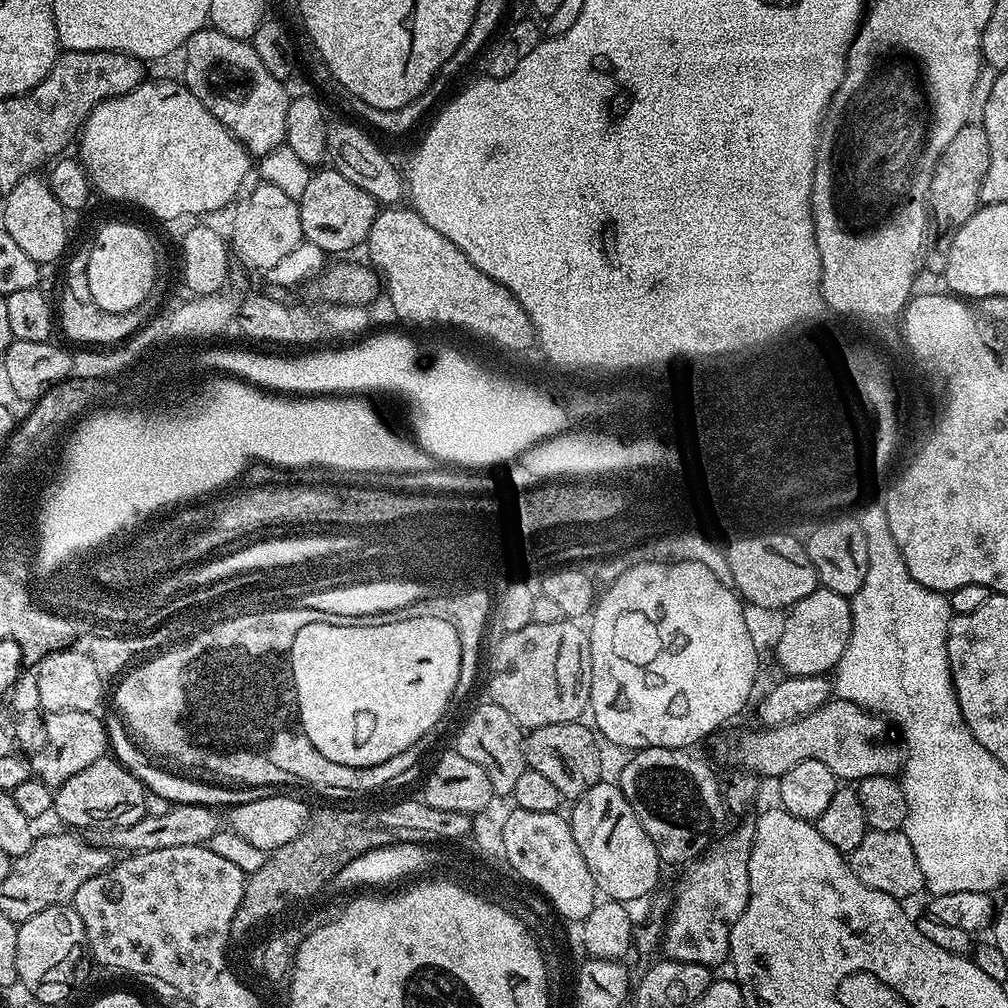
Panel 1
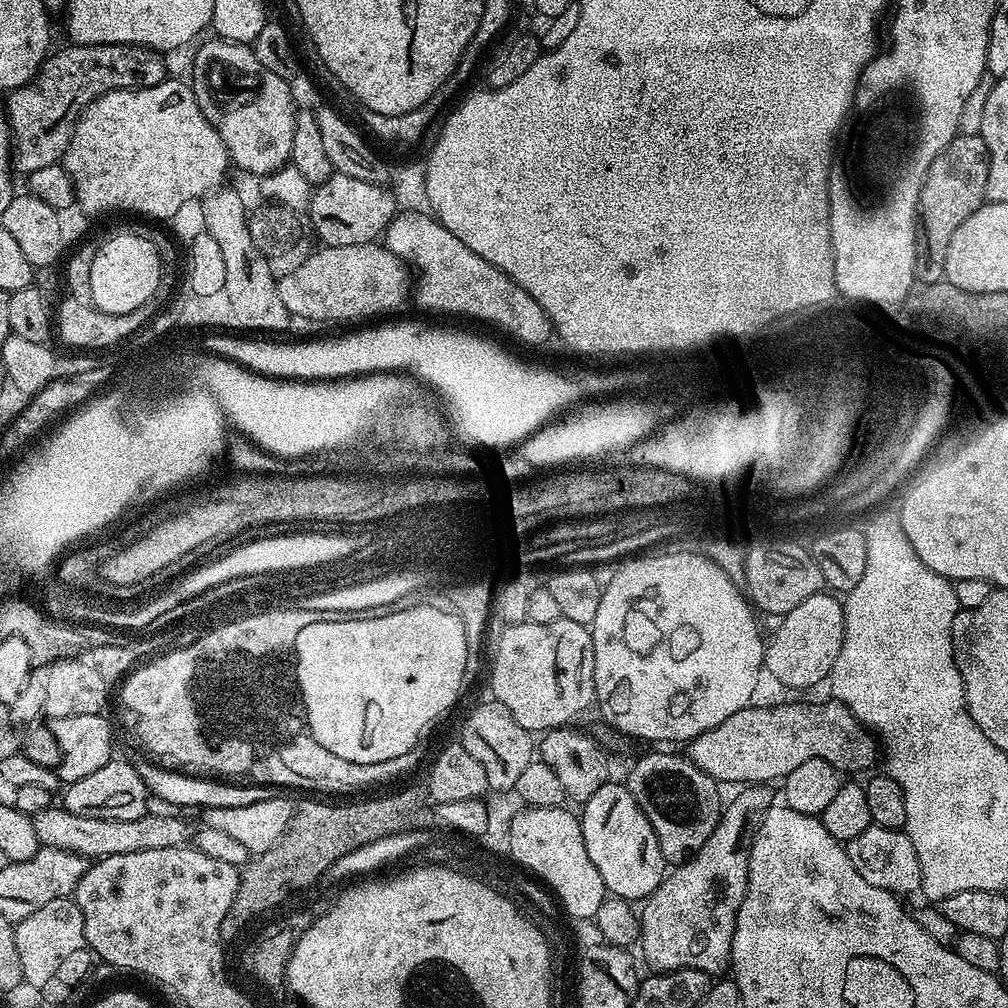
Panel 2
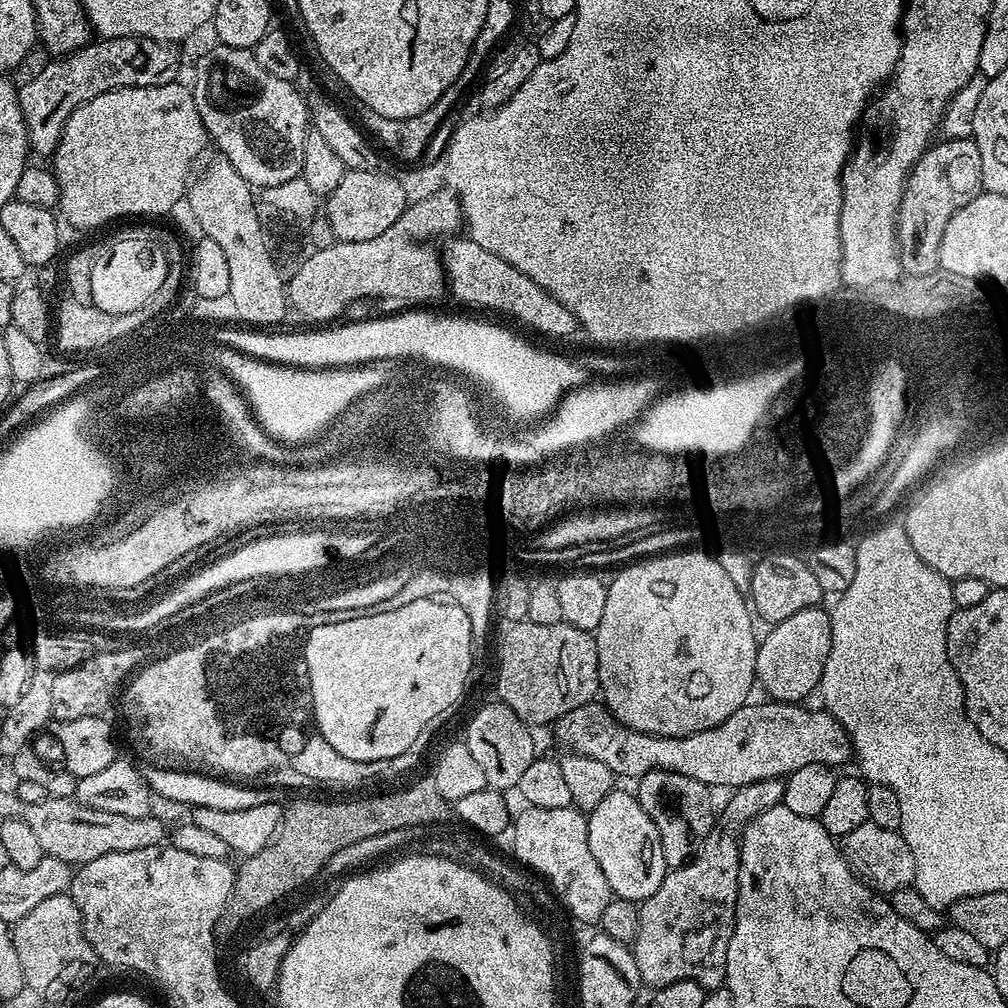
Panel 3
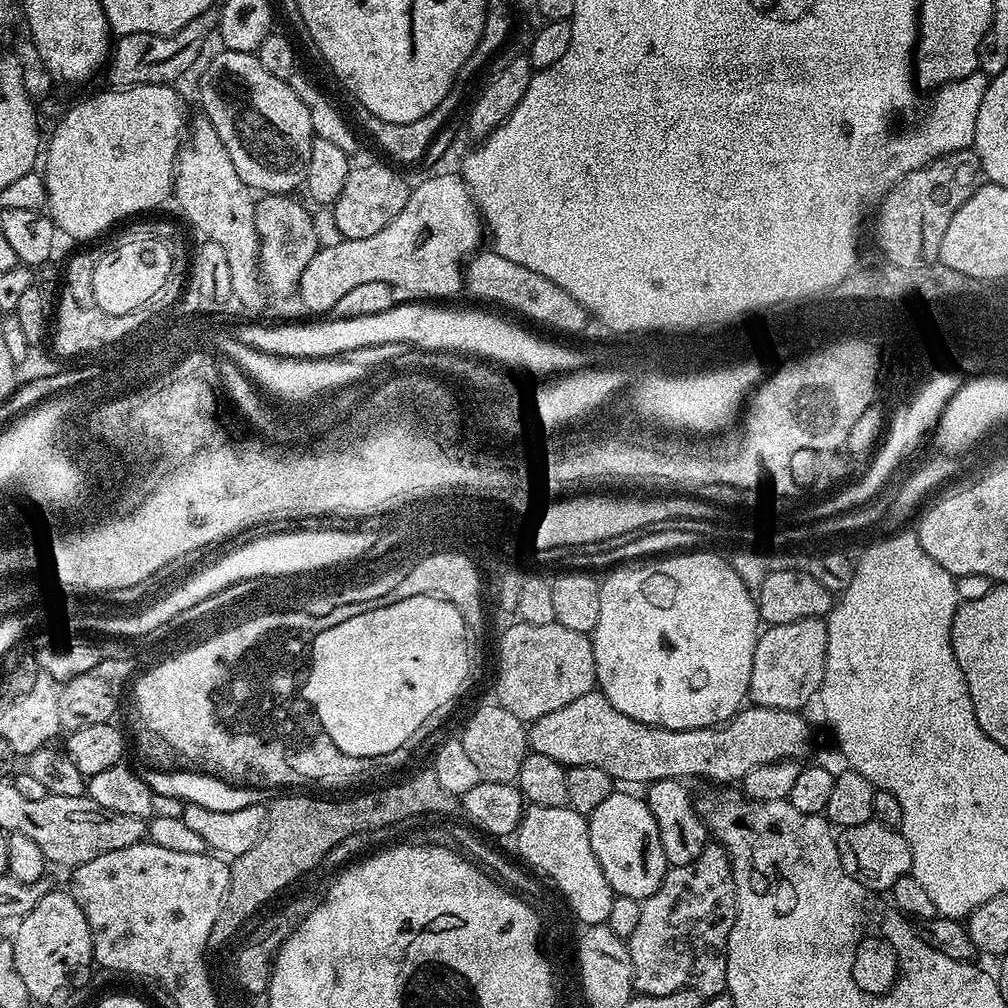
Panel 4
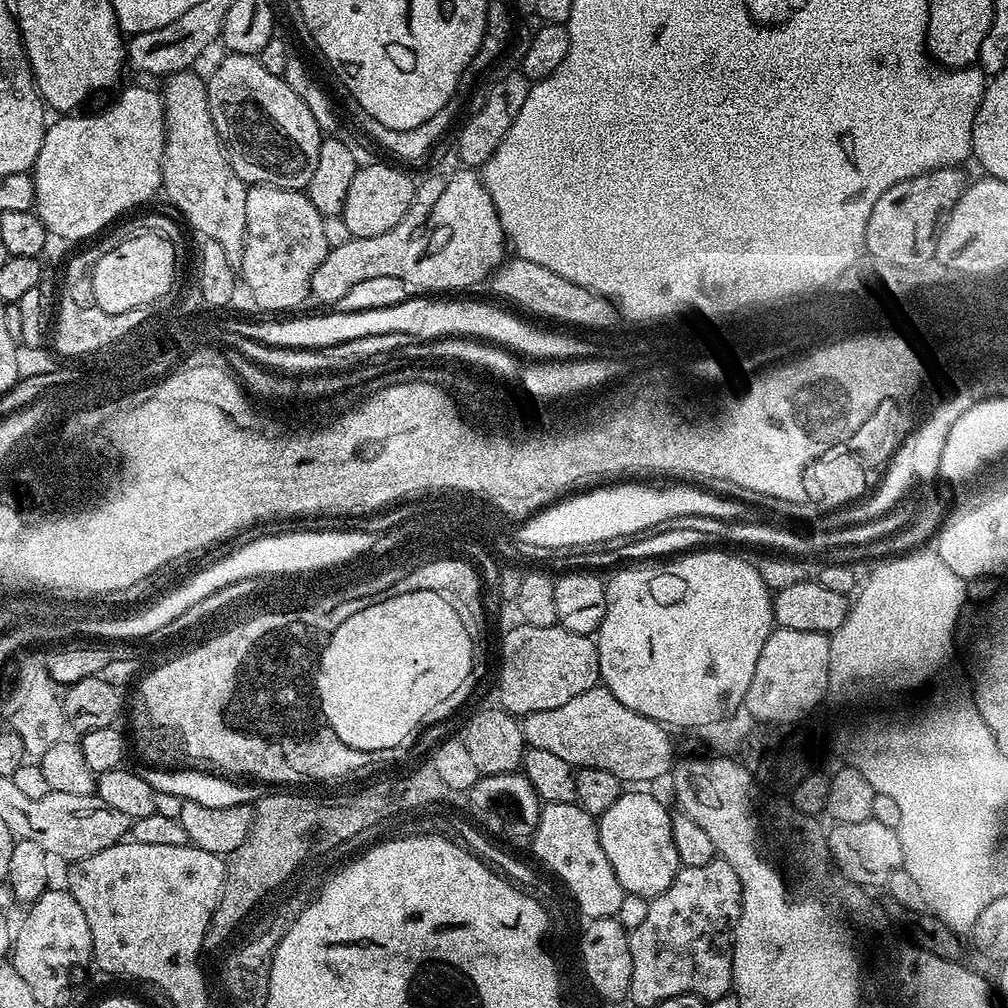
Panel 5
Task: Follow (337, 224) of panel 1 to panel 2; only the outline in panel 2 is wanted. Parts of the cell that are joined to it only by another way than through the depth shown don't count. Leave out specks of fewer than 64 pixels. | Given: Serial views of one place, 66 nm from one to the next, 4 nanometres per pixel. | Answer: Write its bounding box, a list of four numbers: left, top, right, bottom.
[306,171,398,246]

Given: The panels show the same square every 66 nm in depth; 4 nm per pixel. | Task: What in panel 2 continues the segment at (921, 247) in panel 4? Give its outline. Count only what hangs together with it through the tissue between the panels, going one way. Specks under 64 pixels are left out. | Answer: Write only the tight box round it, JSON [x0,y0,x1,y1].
[916,134,988,284]

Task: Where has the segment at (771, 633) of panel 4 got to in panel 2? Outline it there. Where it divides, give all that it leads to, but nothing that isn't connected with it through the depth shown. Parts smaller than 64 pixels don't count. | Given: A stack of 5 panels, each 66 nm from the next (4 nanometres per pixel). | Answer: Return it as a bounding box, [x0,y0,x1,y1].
[764,591,844,688]

